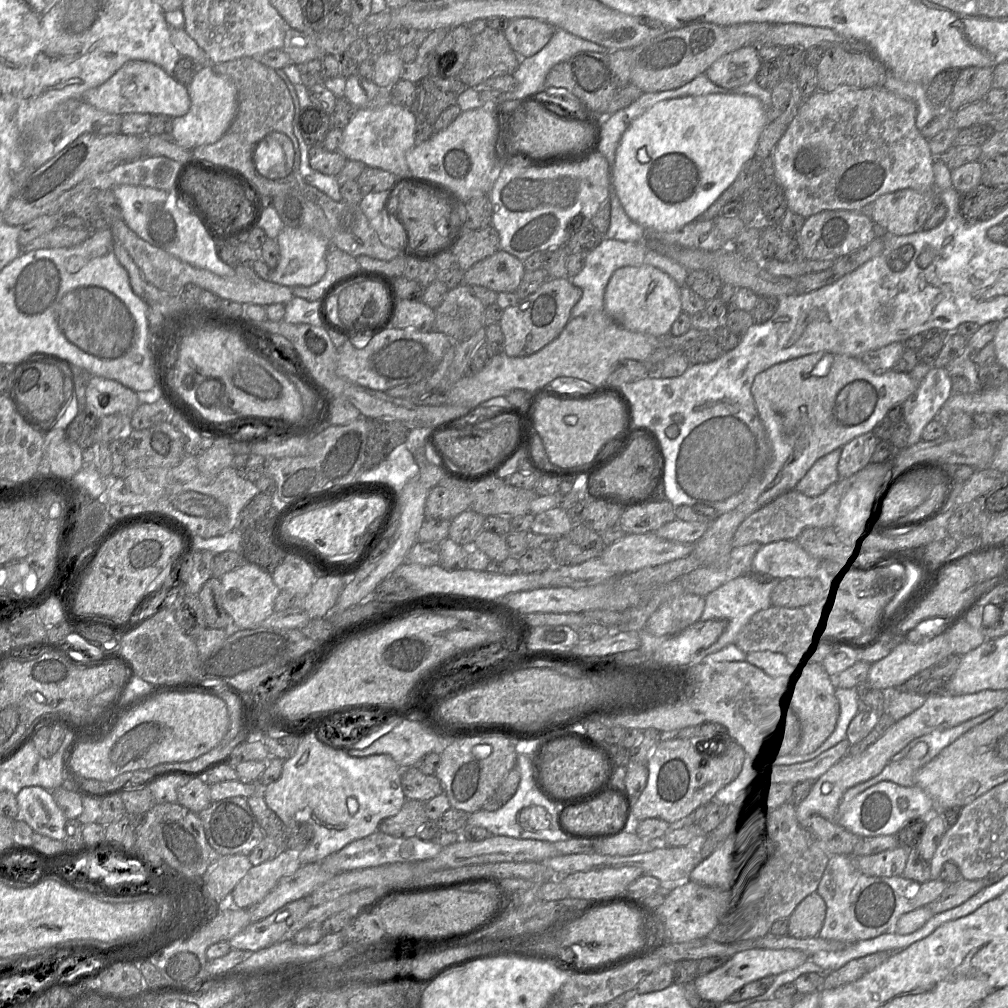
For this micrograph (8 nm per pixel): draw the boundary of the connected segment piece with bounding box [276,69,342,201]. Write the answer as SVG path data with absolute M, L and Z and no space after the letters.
M277 69L276 73L285 82L294 105L294 118L293 118L293 133L298 140L300 148L300 172L304 179L316 187L327 196L335 201L342 201L342 195L340 192L341 181L337 176L326 175L314 170L309 163L309 148L310 146L305 142L300 129L299 129L299 115L300 104L296 95L295 87L289 80L288 76L282 69Z

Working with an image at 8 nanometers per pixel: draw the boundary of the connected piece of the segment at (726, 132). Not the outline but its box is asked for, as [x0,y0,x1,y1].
[611,93,766,231]

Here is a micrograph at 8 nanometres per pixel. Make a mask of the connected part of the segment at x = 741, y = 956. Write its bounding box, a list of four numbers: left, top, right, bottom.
[695,949,809,1003]

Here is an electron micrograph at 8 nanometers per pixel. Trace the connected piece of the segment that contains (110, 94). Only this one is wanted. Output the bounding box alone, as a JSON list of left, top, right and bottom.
[81,60,191,118]

